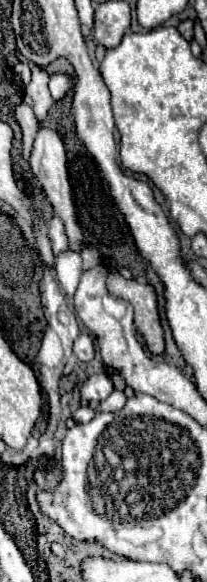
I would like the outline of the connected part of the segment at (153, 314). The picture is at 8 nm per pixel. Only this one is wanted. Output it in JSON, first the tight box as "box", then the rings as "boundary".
{"box":[107,272,165,354],"boundary":[[[111,272],[107,276],[107,290],[111,296],[129,300],[135,308],[135,326],[145,338],[149,350],[153,354],[165,352],[165,338],[163,338],[163,326],[159,316],[159,304],[157,304],[157,292],[148,283],[145,276],[125,279],[117,272]]]}

